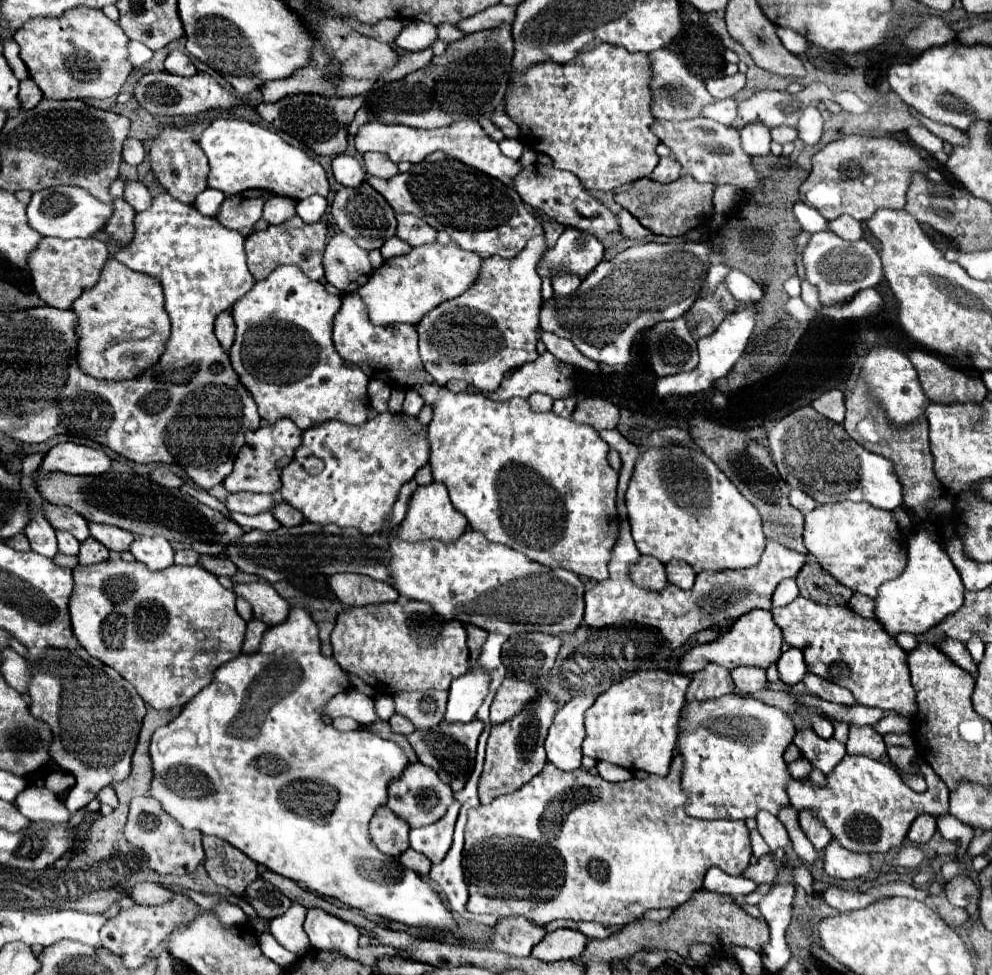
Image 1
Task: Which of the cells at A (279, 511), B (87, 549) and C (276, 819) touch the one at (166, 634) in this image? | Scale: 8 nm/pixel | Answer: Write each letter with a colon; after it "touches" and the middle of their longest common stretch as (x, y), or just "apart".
A: apart
B: touches (93, 564)
C: touches (212, 679)

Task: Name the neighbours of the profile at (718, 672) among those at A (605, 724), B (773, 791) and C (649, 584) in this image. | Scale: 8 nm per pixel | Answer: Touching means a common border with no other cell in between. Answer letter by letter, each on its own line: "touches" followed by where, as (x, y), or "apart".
A: touches (687, 688)
B: touches (710, 698)
C: apart

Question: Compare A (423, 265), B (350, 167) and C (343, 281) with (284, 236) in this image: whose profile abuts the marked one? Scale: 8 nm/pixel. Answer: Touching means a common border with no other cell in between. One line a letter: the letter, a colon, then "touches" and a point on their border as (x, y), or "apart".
A: apart
B: apart
C: touches (323, 263)

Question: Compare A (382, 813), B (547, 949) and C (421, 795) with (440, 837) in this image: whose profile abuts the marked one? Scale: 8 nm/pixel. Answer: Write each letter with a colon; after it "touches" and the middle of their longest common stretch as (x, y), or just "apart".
A: touches (408, 838)
B: apart
C: touches (436, 820)

